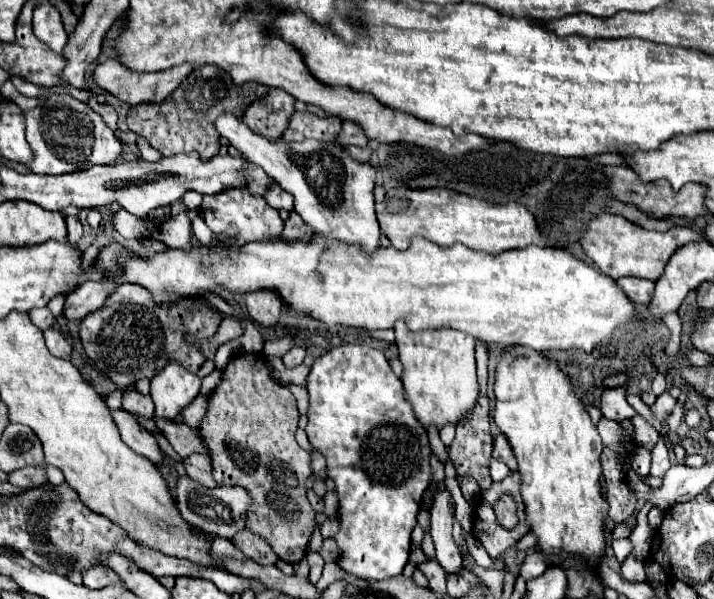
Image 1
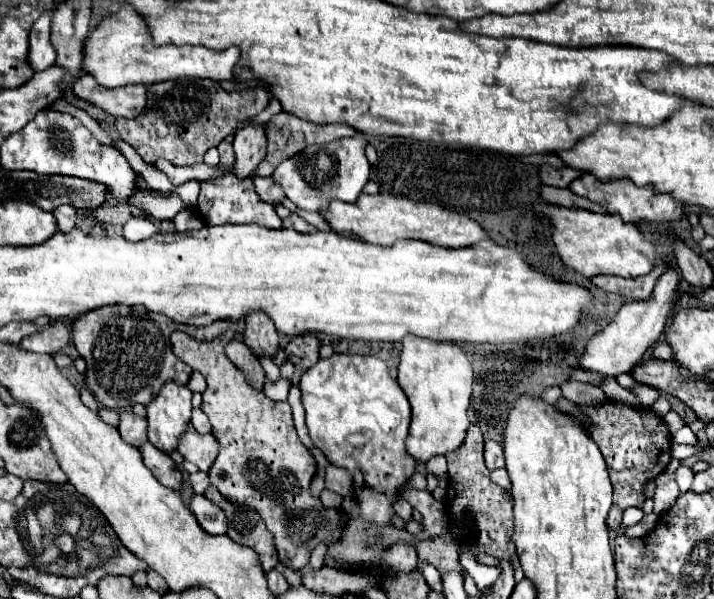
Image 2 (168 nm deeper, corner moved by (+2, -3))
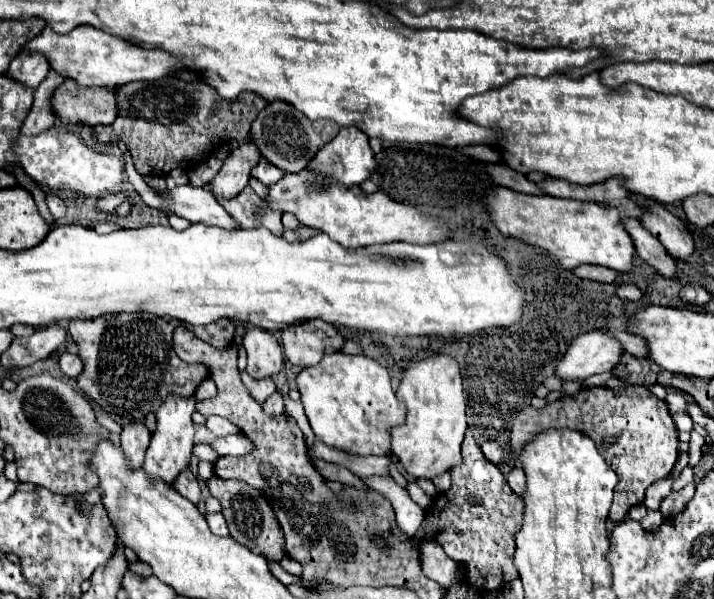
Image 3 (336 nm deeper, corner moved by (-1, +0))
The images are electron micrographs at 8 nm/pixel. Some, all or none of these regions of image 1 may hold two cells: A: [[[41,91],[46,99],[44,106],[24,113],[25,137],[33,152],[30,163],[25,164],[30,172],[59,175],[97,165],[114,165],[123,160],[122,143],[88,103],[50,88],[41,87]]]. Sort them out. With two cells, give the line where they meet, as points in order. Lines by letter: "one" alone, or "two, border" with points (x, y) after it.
A: one

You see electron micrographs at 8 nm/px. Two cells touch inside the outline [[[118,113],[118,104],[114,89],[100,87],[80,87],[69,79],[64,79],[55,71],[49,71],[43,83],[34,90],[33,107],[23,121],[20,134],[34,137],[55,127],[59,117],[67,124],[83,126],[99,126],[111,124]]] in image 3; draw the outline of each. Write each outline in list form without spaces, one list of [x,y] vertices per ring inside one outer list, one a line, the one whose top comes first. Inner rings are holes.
[[[49,71],[43,83],[34,90],[33,107],[29,111],[27,118],[23,121],[20,134],[34,137],[42,132],[55,127],[58,117],[51,111],[50,100],[55,89],[64,81],[64,77],[55,71]]]
[[[69,79],[55,89],[50,106],[55,117],[69,125],[108,125],[118,113],[114,89],[80,87]]]

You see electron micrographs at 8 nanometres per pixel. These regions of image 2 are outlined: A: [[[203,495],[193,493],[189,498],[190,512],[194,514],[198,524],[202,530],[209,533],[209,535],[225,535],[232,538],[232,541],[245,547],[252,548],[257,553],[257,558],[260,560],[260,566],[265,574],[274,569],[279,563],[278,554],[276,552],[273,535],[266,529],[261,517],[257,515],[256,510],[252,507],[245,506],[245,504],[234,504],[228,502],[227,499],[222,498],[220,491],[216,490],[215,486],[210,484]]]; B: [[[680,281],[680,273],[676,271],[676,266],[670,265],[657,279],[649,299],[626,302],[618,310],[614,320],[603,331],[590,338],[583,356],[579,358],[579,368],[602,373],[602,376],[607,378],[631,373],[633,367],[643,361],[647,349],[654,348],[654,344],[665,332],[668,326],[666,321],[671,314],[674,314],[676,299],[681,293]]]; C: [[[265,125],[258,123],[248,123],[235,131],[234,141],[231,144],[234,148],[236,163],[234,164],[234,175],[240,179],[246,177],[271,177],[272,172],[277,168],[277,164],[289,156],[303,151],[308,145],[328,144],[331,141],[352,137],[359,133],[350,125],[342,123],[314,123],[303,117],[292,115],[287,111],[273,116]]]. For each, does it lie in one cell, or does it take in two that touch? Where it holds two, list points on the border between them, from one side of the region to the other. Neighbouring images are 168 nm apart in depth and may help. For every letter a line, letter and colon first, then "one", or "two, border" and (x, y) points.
A: two, border (203, 495), (210, 498), (223, 510), (227, 519), (227, 533)
B: one
C: two, border (265, 125), (266, 153), (253, 169), (252, 175)

